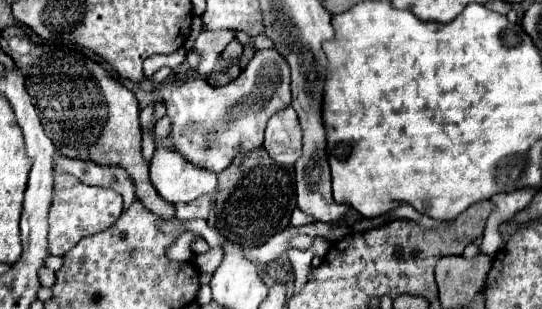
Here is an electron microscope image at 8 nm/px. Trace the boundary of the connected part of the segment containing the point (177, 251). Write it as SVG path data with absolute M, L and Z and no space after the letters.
M183 232L183 234L173 242L173 246L167 250L167 256L169 256L171 260L179 260L179 262L191 260L191 258L193 258L191 244L193 244L193 240L195 240L197 236L199 236L199 234L195 234L195 232Z

